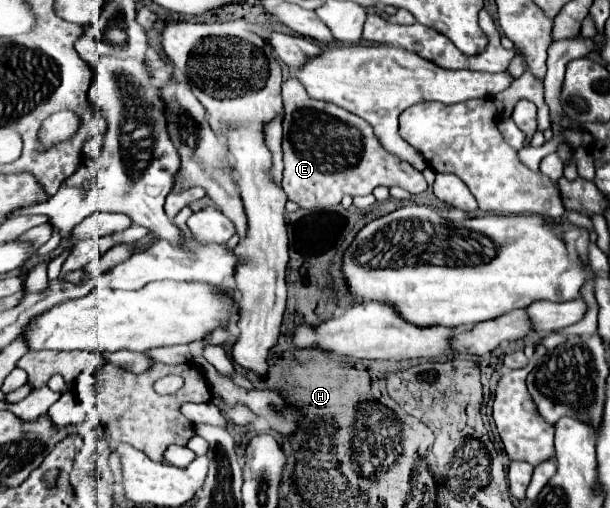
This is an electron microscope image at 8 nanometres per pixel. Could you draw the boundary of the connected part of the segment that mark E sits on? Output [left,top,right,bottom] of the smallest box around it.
[282,77,426,209]

